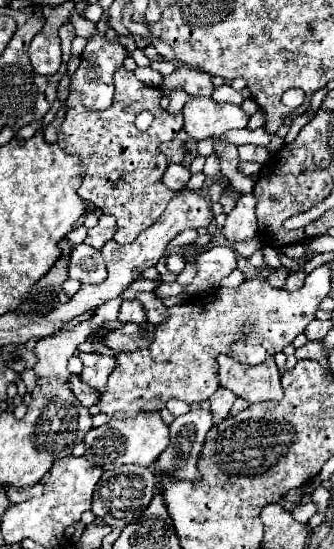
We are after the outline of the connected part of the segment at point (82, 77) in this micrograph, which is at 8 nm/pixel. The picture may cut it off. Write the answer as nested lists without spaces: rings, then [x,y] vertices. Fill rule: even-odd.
[[[97,33],[87,41],[87,47],[81,55],[79,69],[71,75],[71,89],[83,95],[83,103],[89,111],[103,111],[113,103],[113,73],[123,65],[127,51],[119,43],[109,43],[105,36]]]

